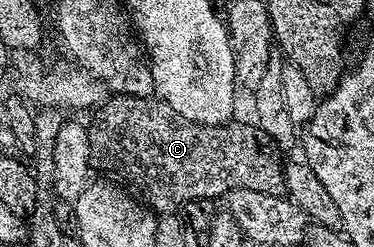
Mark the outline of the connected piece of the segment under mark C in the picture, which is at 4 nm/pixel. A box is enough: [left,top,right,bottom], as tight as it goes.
[87,94,285,215]

